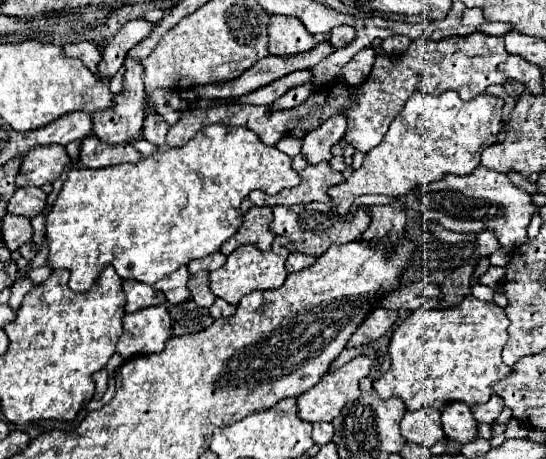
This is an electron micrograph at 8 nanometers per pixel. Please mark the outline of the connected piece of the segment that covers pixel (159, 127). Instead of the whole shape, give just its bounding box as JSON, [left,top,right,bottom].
[141,112,169,144]

